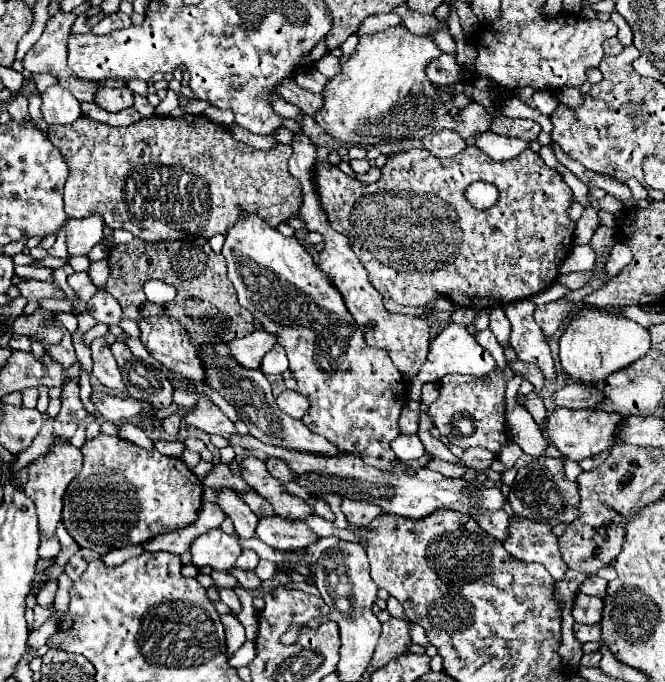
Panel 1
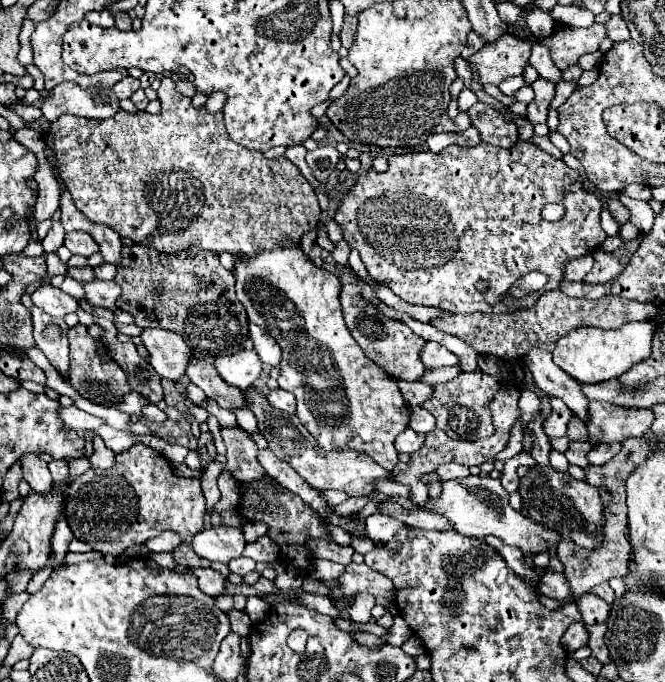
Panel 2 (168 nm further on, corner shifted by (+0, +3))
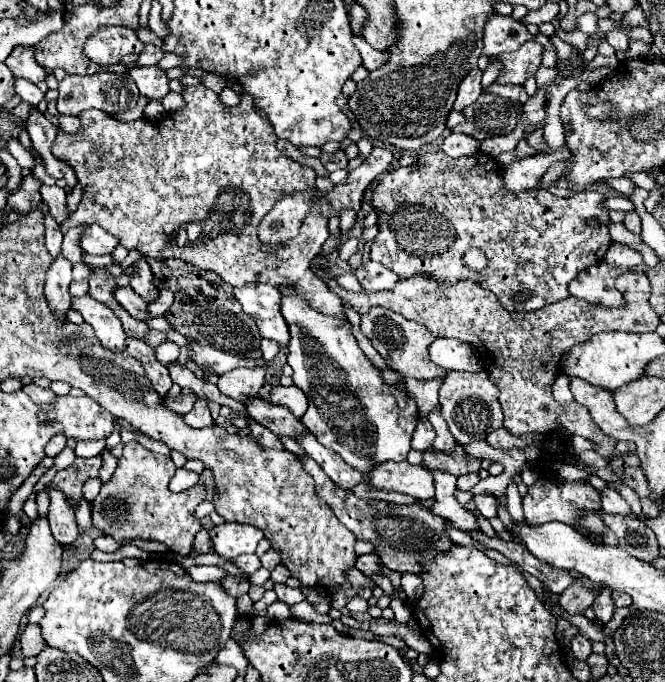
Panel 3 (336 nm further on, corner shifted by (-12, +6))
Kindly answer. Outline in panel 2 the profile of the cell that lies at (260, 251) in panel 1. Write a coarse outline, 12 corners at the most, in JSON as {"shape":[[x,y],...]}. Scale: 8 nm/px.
{"shape":[[296,248],[236,262],[278,386],[322,450],[386,470],[410,410]]}

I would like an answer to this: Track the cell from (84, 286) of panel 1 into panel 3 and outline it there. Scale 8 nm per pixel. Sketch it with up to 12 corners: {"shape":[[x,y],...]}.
{"shape":[[132,287],[114,297],[134,319],[148,319],[148,303]]}

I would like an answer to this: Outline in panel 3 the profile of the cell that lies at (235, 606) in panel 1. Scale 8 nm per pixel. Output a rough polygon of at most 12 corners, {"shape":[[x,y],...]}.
{"shape":[[194,565],[188,569],[196,581],[222,581],[226,569],[216,565]]}

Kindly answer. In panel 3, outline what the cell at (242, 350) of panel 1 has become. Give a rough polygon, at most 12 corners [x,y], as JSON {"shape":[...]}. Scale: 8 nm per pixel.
{"shape":[[236,367],[218,379],[218,389],[236,399],[256,397],[266,367]]}

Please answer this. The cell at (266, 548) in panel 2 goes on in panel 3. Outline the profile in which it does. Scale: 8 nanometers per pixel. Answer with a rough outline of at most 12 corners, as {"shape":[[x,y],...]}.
{"shape":[[278,549],[266,551],[260,557],[262,567],[272,571],[280,563]]}

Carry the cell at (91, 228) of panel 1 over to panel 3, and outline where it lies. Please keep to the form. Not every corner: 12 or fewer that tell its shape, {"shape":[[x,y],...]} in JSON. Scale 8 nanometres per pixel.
{"shape":[[88,225],[84,253],[110,255],[118,241],[100,225]]}

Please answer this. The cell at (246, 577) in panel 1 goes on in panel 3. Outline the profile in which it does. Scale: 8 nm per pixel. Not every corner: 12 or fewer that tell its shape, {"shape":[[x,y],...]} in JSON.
{"shape":[[276,583],[278,599],[286,605],[304,601],[300,589]]}

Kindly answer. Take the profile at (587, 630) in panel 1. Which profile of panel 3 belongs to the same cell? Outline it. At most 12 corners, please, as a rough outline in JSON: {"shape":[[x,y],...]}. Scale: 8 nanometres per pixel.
{"shape":[[584,635],[570,641],[576,659],[588,659],[592,643]]}

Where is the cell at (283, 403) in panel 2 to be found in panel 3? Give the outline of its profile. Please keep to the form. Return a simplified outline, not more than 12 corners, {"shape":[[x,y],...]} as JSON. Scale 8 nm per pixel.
{"shape":[[278,385],[270,401],[288,407],[298,419],[308,407],[306,395],[296,385]]}

